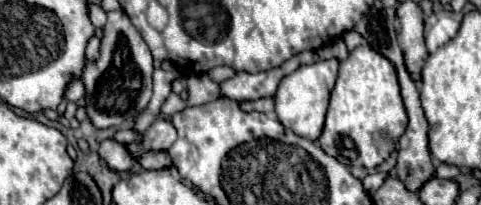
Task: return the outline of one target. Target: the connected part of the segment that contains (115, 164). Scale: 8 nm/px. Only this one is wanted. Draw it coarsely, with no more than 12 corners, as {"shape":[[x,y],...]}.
{"shape":[[103,140],[99,156],[111,170],[129,172],[133,158],[125,144]]}

